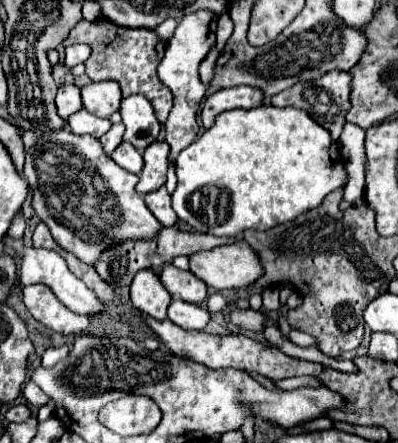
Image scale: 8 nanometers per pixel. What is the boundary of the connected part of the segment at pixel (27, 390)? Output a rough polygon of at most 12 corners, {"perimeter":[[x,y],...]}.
{"perimeter":[[32,380],[25,382],[22,395],[37,409],[50,399]]}

